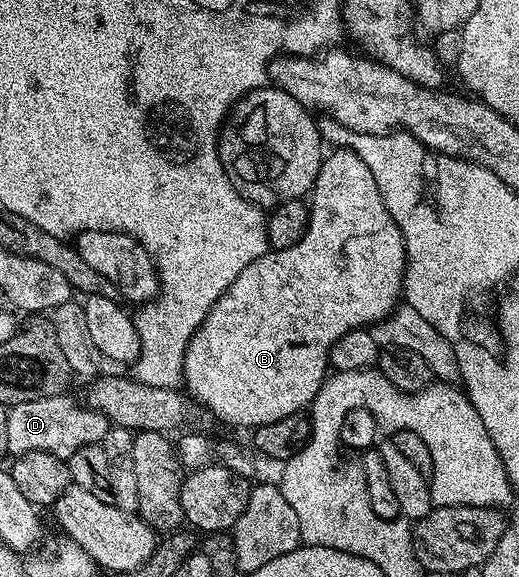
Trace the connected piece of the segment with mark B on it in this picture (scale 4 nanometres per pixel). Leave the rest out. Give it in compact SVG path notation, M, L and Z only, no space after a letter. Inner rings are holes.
M335 147L324 156L321 171L317 171L315 186L309 194L309 205L311 210L307 219L307 229L301 235L301 239L293 243L293 247L268 251L265 256L249 261L245 271L241 271L237 279L233 279L233 283L221 295L221 299L217 299L217 303L211 305L209 315L205 315L201 327L193 335L185 351L182 384L186 392L206 412L208 409L217 420L226 421L229 425L235 425L238 421L248 427L277 423L277 419L285 419L285 415L304 412L317 395L319 387L323 385L324 378L328 376L330 349L333 345L347 332L364 326L370 327L377 319L389 316L403 297L402 283L407 266L403 232L393 219L393 215L389 215L389 207L385 207L385 199L381 199L381 191L377 187L377 179L373 179L373 171L369 171L369 167L351 149Z

